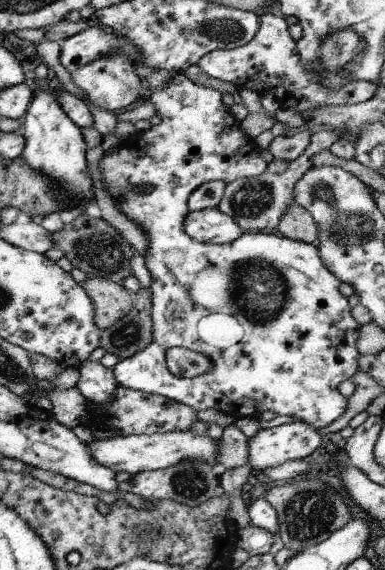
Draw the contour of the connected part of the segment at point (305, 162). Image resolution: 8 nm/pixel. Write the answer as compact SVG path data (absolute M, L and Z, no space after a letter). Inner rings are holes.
M325 130L315 132L310 135L307 148L303 150L303 154L297 159L288 162L286 170L282 174L271 174L266 170L263 174L255 176L255 178L232 180L227 182L223 190L223 196L217 208L229 216L241 231L268 231L273 230L277 226L281 214L285 212L285 208L291 204L293 198L292 190L294 184L299 180L305 171L312 166L311 156L315 156L317 152L329 149L329 146L338 140L338 131Z

